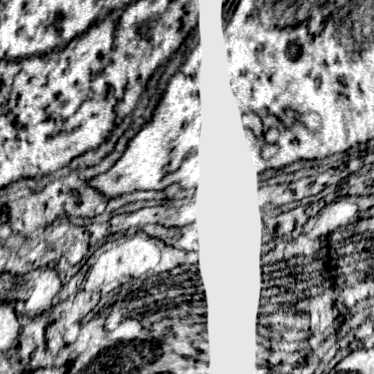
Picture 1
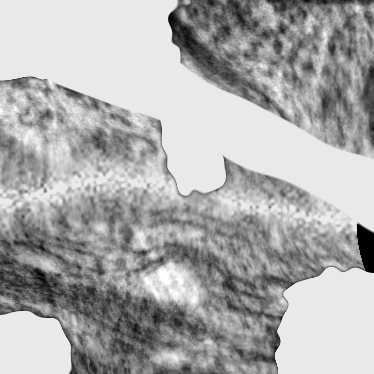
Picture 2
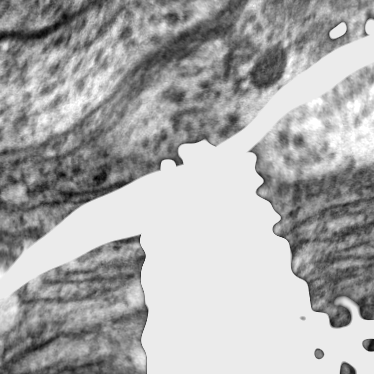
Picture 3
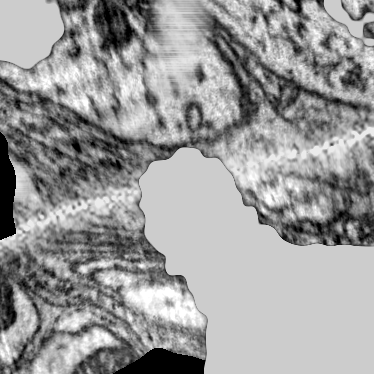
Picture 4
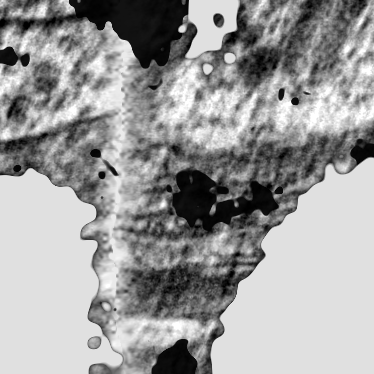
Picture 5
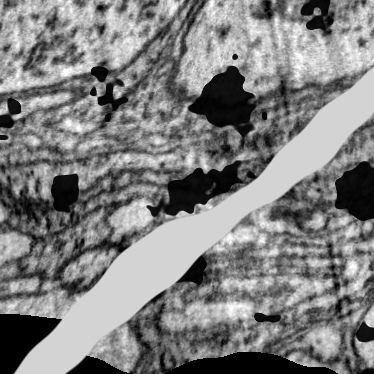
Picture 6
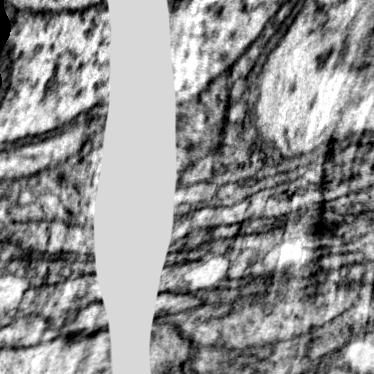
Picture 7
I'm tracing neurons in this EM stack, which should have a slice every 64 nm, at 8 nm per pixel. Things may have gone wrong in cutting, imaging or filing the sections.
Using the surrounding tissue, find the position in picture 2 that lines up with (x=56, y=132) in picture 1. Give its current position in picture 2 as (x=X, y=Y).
(x=299, y=97)

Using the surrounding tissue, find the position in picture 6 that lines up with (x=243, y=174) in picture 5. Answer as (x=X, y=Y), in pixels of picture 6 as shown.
(x=265, y=126)

